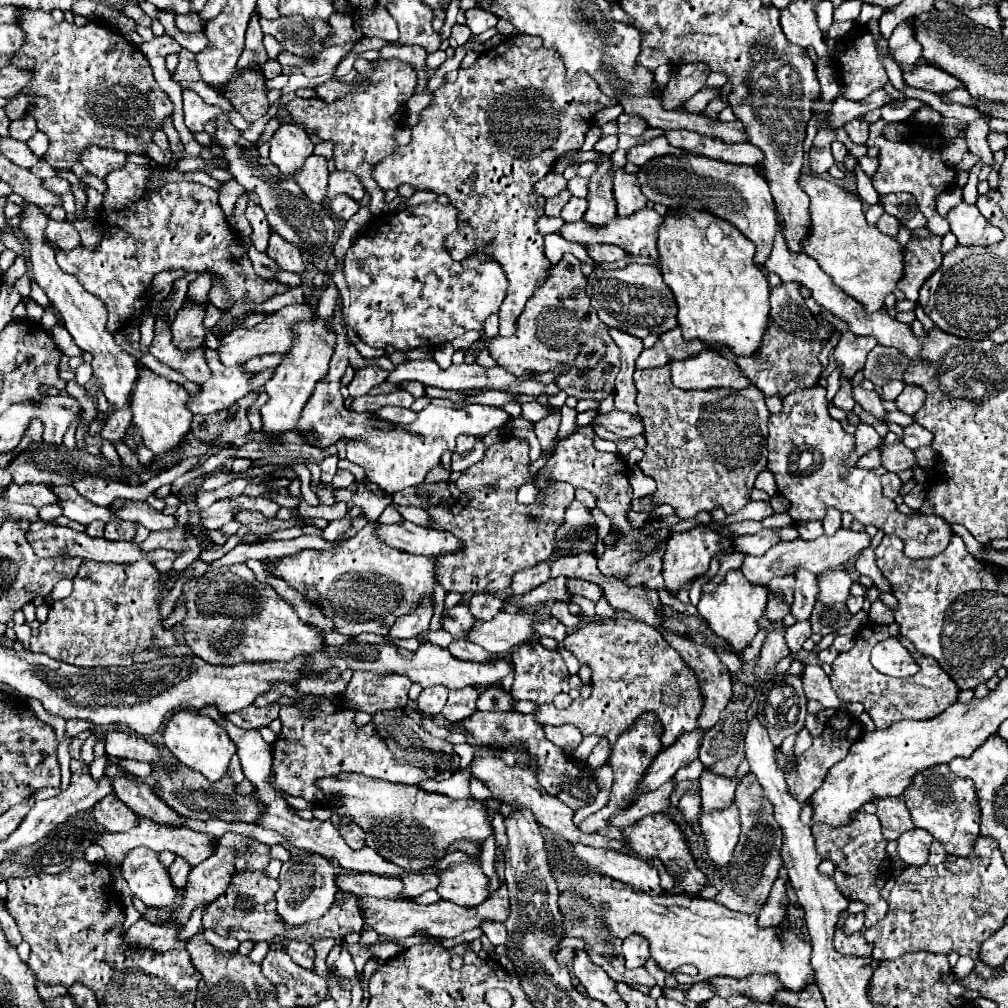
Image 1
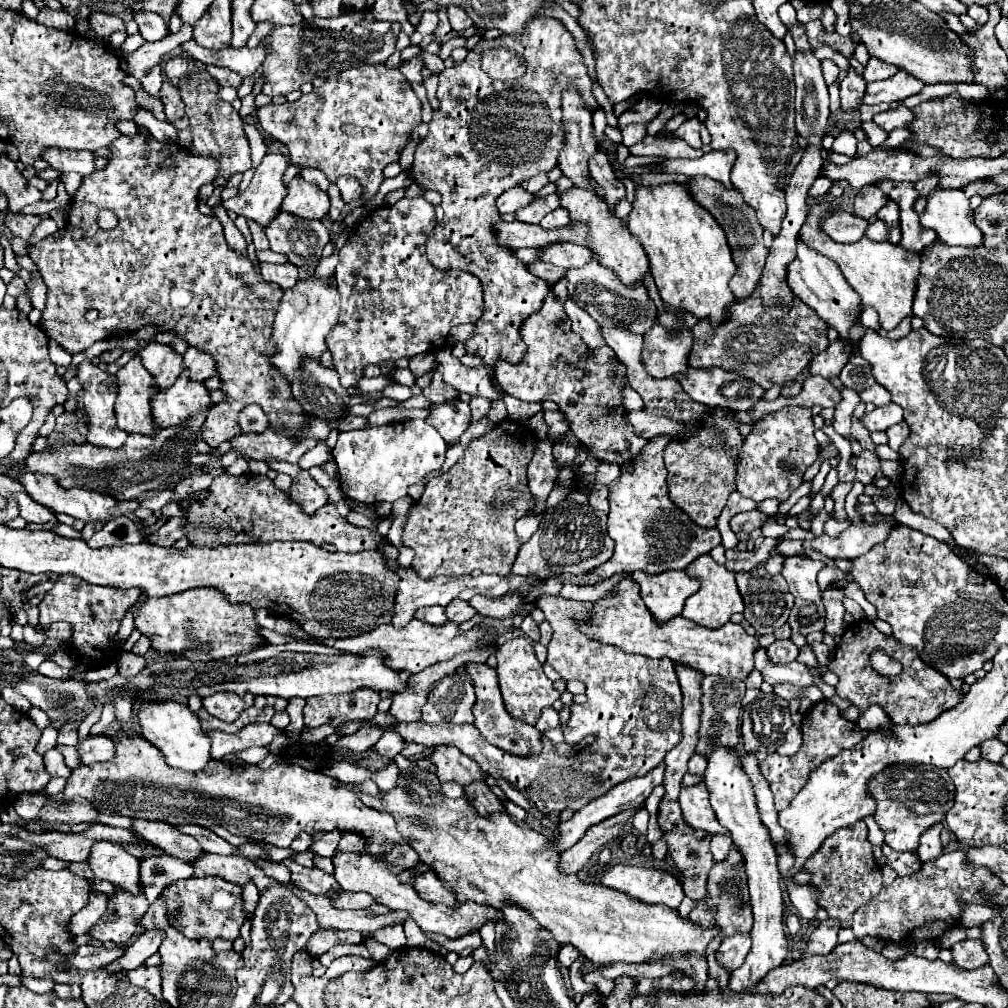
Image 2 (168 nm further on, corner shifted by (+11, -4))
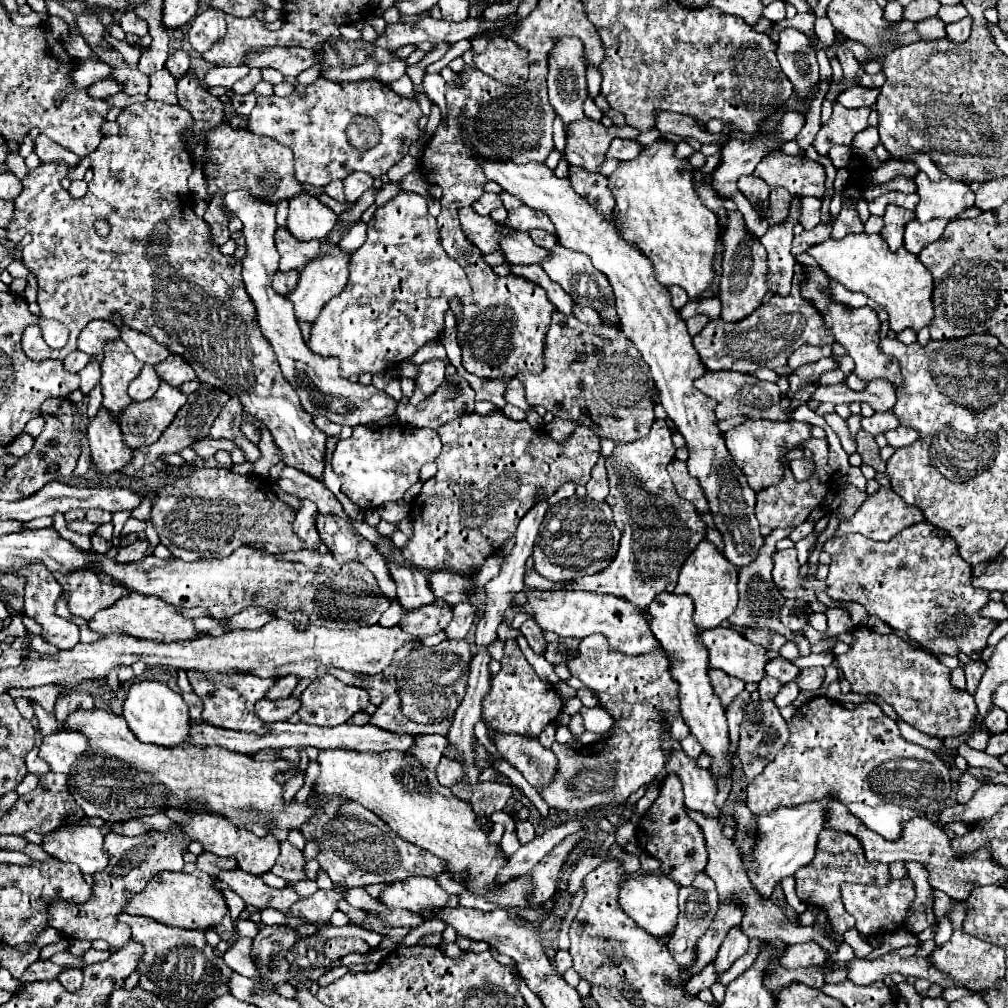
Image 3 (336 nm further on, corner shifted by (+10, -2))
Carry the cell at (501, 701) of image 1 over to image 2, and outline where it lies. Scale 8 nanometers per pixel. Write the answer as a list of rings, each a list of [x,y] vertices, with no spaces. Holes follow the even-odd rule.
[[[467,662],[461,666],[471,682],[473,682],[473,688],[475,688],[475,706],[473,706],[473,716],[475,716],[475,726],[479,728],[481,736],[505,750],[505,752],[511,752],[511,754],[519,754],[519,756],[525,756],[529,752],[539,752],[541,750],[541,734],[535,726],[527,724],[527,722],[521,722],[519,718],[513,718],[507,710],[505,710],[505,704],[503,704],[503,698],[501,698],[501,690],[499,690],[499,680],[497,680],[497,670],[487,666],[487,664],[475,664],[475,662]]]

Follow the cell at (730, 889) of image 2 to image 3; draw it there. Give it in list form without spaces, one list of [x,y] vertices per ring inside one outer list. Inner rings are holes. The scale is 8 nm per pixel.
[[[734,928],[734,932],[728,932],[726,940],[722,942],[722,948],[718,952],[718,958],[714,960],[714,970],[716,970],[716,978],[726,972],[742,954],[746,954],[748,950],[748,936],[744,936],[744,932],[740,928]]]

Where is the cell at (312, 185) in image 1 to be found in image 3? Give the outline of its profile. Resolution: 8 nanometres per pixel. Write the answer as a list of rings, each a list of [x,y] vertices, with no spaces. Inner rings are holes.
[[[298,196],[290,202],[288,232],[298,240],[324,240],[338,216],[316,196]]]

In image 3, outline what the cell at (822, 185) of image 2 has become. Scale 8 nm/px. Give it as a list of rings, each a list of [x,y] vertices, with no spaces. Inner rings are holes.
[[[802,198],[800,200],[800,218],[798,220],[804,226],[804,230],[812,230],[818,226],[820,206],[822,206],[822,200],[814,200],[814,198]]]

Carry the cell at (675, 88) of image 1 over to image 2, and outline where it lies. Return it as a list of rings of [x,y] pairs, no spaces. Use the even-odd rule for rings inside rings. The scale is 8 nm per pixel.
[[[641,124],[641,126],[627,126],[621,130],[623,134],[623,144],[625,146],[633,146],[635,142],[639,142],[641,136],[647,134],[647,124]]]

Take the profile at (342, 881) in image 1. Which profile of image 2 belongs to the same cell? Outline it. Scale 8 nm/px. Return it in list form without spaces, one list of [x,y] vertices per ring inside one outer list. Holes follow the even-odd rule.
[[[283,860],[283,864],[287,864],[291,868],[291,882],[299,884],[301,890],[307,890],[311,894],[321,894],[321,896],[329,896],[329,892],[339,892],[341,886],[337,886],[335,878],[323,870],[317,868],[303,868],[299,864],[295,864],[293,860]]]

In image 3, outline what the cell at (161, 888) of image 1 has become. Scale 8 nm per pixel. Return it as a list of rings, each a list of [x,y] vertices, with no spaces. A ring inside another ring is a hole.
[[[60,826],[46,834],[42,850],[62,862],[74,862],[84,874],[106,868],[106,852],[102,852],[104,836],[94,826]]]

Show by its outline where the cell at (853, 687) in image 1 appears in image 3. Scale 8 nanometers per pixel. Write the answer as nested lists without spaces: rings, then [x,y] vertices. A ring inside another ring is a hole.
[[[860,626],[854,632],[854,644],[846,654],[838,656],[836,662],[844,678],[852,684],[852,692],[882,696],[906,724],[928,736],[944,740],[972,730],[982,730],[976,718],[978,708],[974,698],[950,684],[950,670],[942,666],[936,656],[914,650],[894,634],[882,636],[868,626]]]

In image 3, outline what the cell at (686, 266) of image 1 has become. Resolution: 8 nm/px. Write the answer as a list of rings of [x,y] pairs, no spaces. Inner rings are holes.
[[[660,136],[652,144],[644,146],[638,158],[618,164],[618,168],[608,176],[608,188],[616,200],[614,216],[618,218],[618,228],[624,240],[650,258],[656,280],[662,286],[680,286],[688,292],[692,302],[698,302],[698,294],[710,288],[710,280],[714,278],[712,262],[720,226],[716,214],[702,204],[696,192],[694,168],[686,158],[676,158],[676,144]]]

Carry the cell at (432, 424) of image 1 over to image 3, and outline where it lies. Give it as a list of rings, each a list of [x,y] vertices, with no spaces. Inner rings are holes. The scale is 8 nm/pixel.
[[[390,424],[370,430],[366,426],[354,426],[352,436],[338,442],[330,466],[342,482],[342,492],[358,508],[370,510],[370,506],[378,508],[384,502],[398,502],[404,492],[418,482],[422,464],[438,458],[440,448],[440,436],[430,428],[406,428],[402,424]]]

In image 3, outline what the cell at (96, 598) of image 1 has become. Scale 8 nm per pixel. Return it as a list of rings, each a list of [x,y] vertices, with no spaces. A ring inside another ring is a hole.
[[[80,568],[68,574],[54,574],[68,594],[68,608],[74,616],[82,616],[90,620],[98,610],[108,608],[122,596],[130,594],[128,588],[102,584],[90,568]]]

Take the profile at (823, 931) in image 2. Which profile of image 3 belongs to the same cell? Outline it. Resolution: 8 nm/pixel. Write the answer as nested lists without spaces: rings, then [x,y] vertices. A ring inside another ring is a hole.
[[[796,944],[796,946],[786,946],[784,954],[780,956],[780,966],[782,968],[800,968],[800,966],[818,966],[828,960],[826,952],[818,948],[818,944]]]

